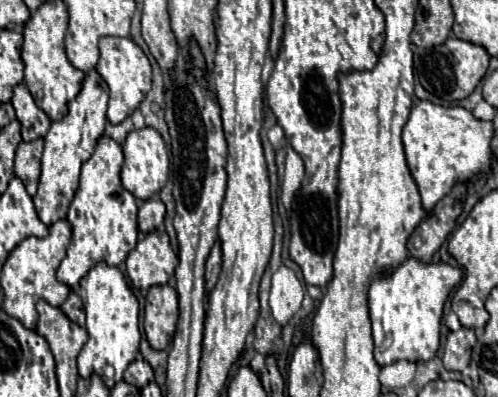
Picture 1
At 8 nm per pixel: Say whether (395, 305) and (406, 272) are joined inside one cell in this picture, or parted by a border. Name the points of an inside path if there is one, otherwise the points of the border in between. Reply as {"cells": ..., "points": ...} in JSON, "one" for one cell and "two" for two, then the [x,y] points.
{"cells":"one","points":[[396,289]]}

